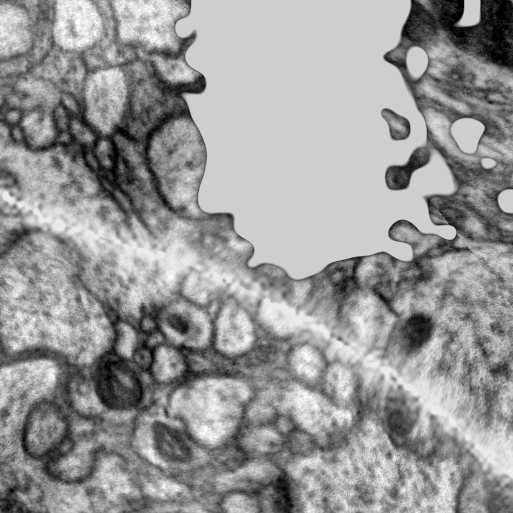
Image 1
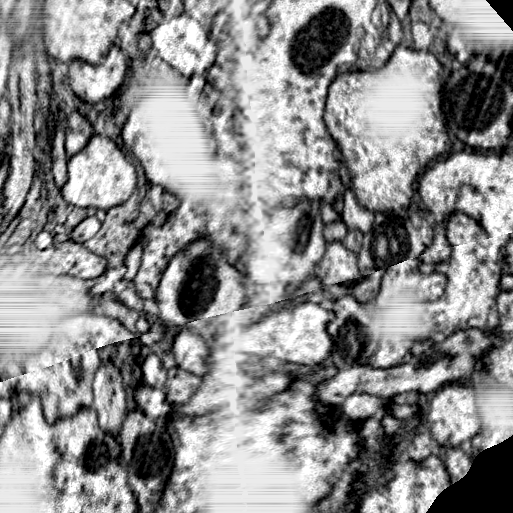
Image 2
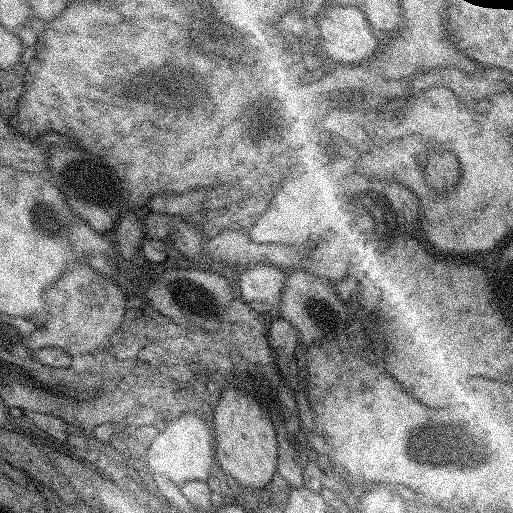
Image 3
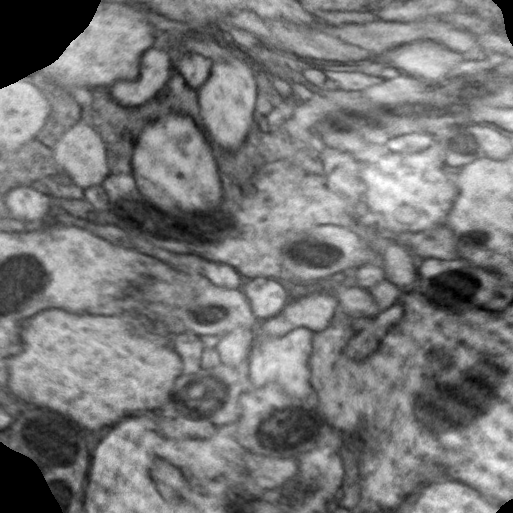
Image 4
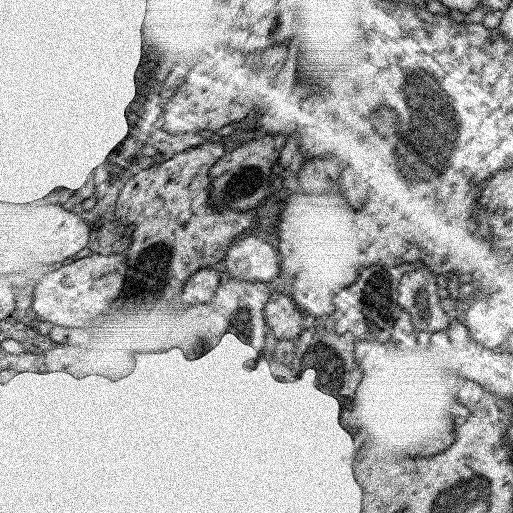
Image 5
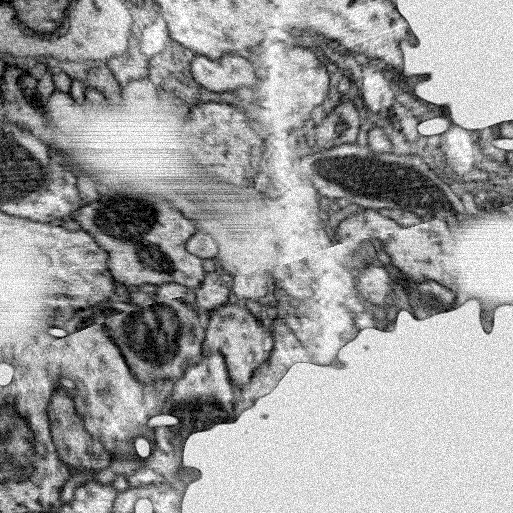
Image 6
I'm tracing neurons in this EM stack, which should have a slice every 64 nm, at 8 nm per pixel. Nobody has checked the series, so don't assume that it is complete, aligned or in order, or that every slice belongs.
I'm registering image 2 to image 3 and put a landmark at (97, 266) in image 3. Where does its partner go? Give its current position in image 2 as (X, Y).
(98, 394)

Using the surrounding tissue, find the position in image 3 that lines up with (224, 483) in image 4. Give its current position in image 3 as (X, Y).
(393, 132)

